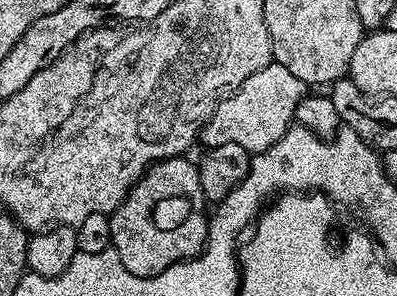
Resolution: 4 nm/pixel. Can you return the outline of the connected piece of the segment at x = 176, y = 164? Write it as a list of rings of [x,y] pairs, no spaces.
[[[172,156],[169,160],[157,160],[136,185],[128,191],[128,197],[110,216],[110,244],[122,258],[122,266],[135,276],[157,276],[171,264],[185,258],[200,255],[208,240],[209,213],[204,212],[206,201],[200,185],[200,169],[184,156]]]

